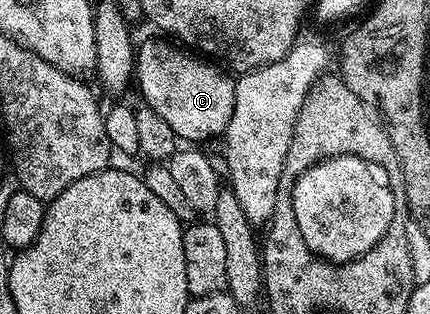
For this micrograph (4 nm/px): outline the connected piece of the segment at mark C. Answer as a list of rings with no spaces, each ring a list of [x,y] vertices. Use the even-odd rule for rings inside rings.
[[[159,38],[152,42],[140,41],[137,46],[134,81],[137,86],[139,82],[139,90],[143,93],[144,100],[163,121],[160,123],[166,129],[172,130],[176,138],[184,143],[203,144],[199,142],[206,138],[218,139],[233,116],[236,79],[220,69],[214,61],[196,56],[190,49],[174,41]]]

